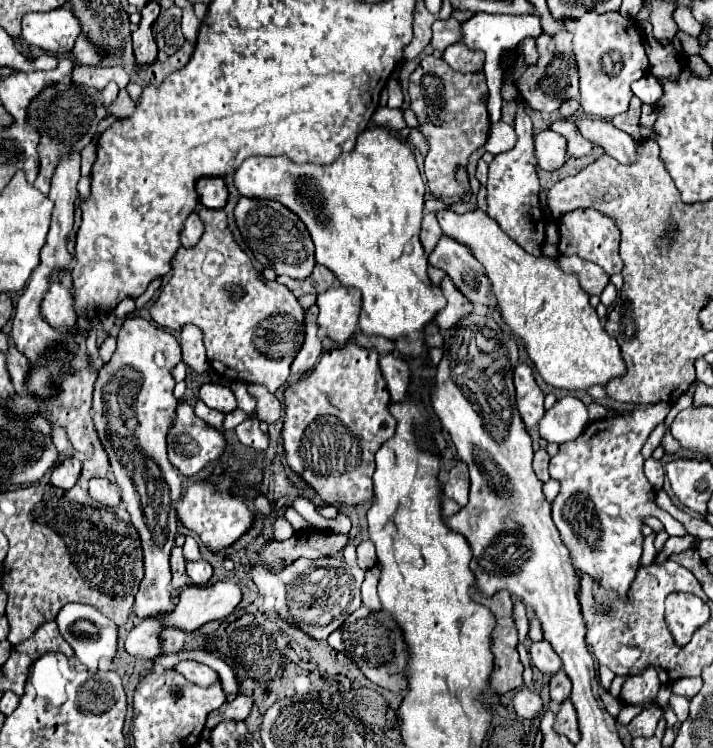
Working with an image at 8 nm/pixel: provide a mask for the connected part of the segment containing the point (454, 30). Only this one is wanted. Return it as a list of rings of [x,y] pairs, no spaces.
[[[454,18],[448,20],[436,20],[432,24],[432,48],[438,52],[444,52],[450,44],[460,40],[460,22]]]

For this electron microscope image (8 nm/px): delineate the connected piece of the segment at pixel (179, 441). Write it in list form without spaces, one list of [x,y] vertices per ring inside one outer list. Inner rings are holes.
[[[186,402],[178,404],[176,410],[176,422],[168,434],[168,458],[170,462],[184,474],[184,476],[194,476],[198,474],[204,466],[210,462],[220,460],[226,454],[226,438],[220,430],[208,426],[202,418],[194,414],[194,408]]]

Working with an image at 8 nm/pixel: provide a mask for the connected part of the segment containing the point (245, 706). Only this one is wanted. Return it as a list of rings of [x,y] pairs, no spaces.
[[[238,694],[232,702],[224,702],[222,708],[208,714],[206,730],[212,730],[216,724],[226,720],[244,720],[250,714],[250,708],[252,708],[252,698],[246,694]]]

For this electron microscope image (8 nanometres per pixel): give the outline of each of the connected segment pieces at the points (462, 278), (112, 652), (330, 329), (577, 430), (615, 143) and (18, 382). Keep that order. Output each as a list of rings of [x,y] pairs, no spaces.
[[[442,236],[434,252],[428,256],[428,262],[434,268],[442,268],[452,278],[456,288],[462,290],[464,296],[468,296],[470,302],[494,306],[498,310],[484,268],[476,262],[472,252],[466,250],[466,246],[448,236]]]
[[[66,604],[62,606],[62,610],[58,612],[56,616],[56,624],[58,624],[58,630],[62,634],[62,638],[72,646],[76,658],[90,670],[94,672],[98,668],[98,662],[102,658],[106,660],[112,660],[118,656],[118,626],[104,618],[100,614],[100,610],[96,610],[94,606],[88,606],[88,604]]]
[[[334,284],[326,292],[318,294],[316,304],[320,308],[318,326],[326,328],[328,338],[340,346],[352,340],[354,332],[358,330],[358,314],[362,308],[360,290]]]
[[[574,396],[560,398],[540,420],[540,436],[548,442],[564,444],[576,440],[588,426],[588,410],[582,400]]]
[[[576,120],[576,126],[580,128],[582,136],[592,140],[594,144],[600,144],[608,156],[616,158],[622,164],[632,164],[638,158],[638,146],[640,140],[632,138],[630,134],[618,130],[616,126],[600,120]]]
[[[14,344],[10,346],[10,350],[8,350],[6,356],[8,356],[8,372],[10,372],[10,378],[12,378],[12,384],[14,384],[16,392],[20,396],[30,394],[28,392],[28,386],[26,386],[26,378],[28,378],[30,370],[32,370],[30,360],[24,358],[24,354],[20,354]]]

